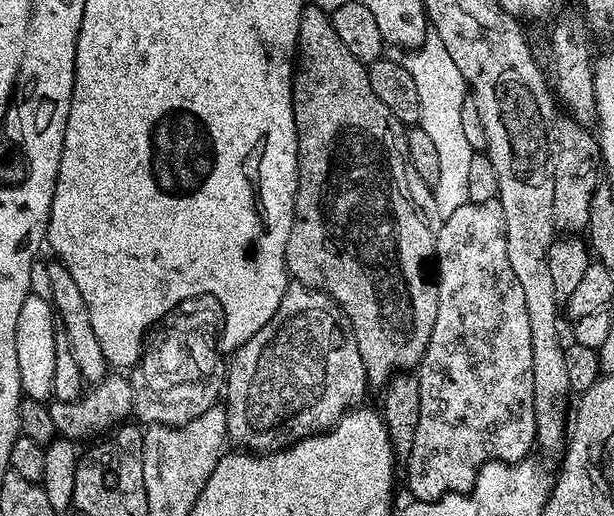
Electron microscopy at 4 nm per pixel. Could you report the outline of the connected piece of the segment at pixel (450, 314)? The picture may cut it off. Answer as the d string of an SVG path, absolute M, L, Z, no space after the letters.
M496 199L482 204L464 204L459 206L459 210L455 210L455 214L444 217L437 235L435 260L436 263L441 263L441 277L438 275L435 280L439 290L439 310L435 314L435 330L431 330L431 342L427 342L427 350L415 372L419 382L419 426L415 426L415 446L411 446L407 457L410 492L408 495L415 500L437 500L449 492L469 492L484 464L492 460L502 460L508 464L519 462L532 453L529 451L534 451L537 442L531 322L527 318L527 301L523 298L523 286L519 286L519 278L515 278L515 270L511 270L511 262L507 259L507 234L501 201Z

